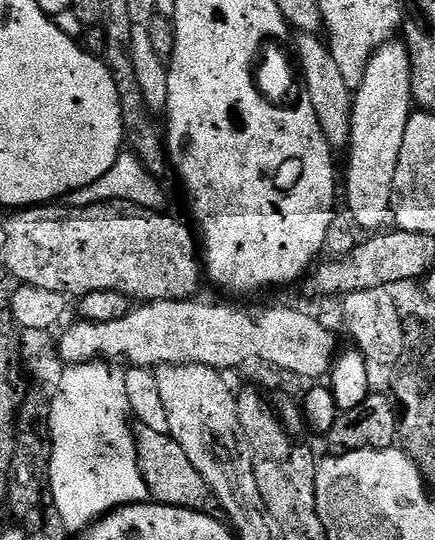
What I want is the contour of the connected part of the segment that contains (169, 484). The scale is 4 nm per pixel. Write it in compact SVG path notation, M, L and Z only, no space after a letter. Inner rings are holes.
M135 423L133 429L140 474L144 474L144 482L150 491L150 500L164 506L176 506L178 509L215 515L219 511L218 499L212 494L204 478L200 477L196 466L189 461L188 454L181 449L180 442L173 440L169 434L151 430L143 424Z

